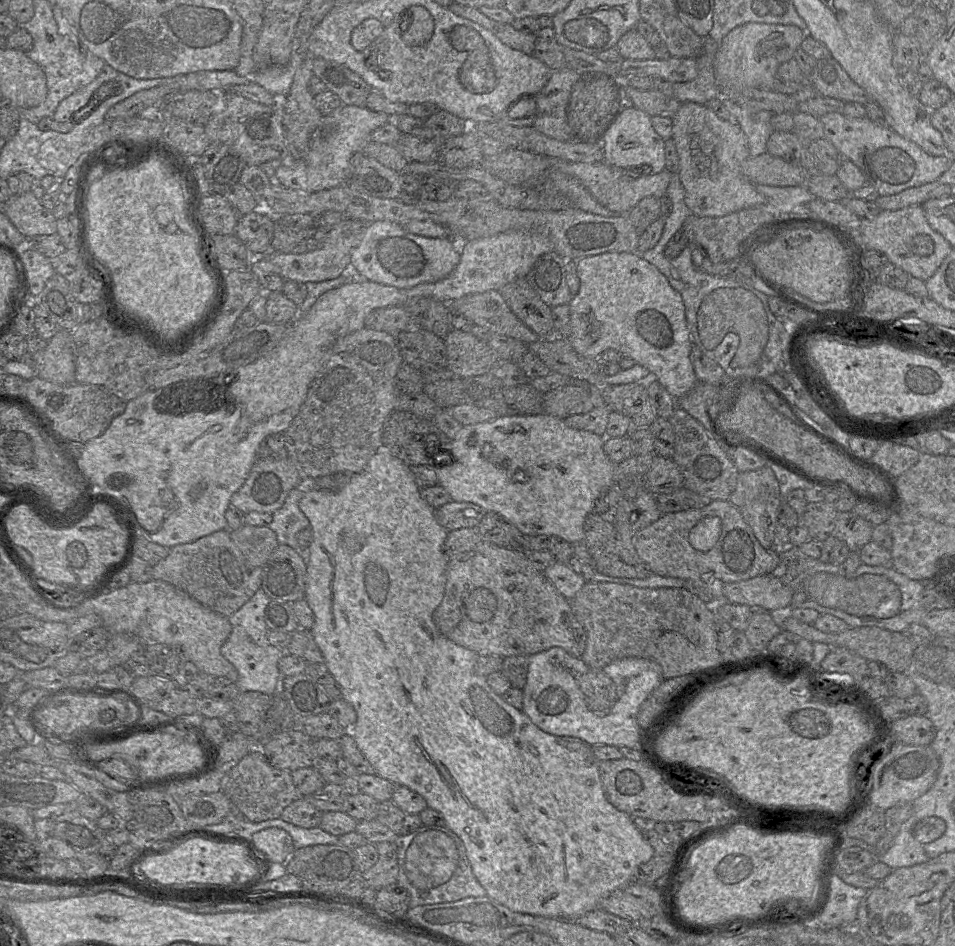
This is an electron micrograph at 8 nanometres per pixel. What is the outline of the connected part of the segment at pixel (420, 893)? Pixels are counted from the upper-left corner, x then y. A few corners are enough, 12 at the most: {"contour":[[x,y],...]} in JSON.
{"contour":[[445,825],[395,838],[409,908],[486,896]]}

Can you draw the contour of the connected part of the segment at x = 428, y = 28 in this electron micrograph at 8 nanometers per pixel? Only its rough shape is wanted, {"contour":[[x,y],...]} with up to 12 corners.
{"contour":[[412,6],[400,26],[408,46],[424,45],[434,31],[427,9]]}

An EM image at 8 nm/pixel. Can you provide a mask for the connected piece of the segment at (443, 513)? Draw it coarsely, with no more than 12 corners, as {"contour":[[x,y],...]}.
{"contour":[[451,501],[435,510],[447,531],[477,527],[485,511]]}

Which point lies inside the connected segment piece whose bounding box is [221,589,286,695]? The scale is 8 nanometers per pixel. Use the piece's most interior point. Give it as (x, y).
(247, 648)

